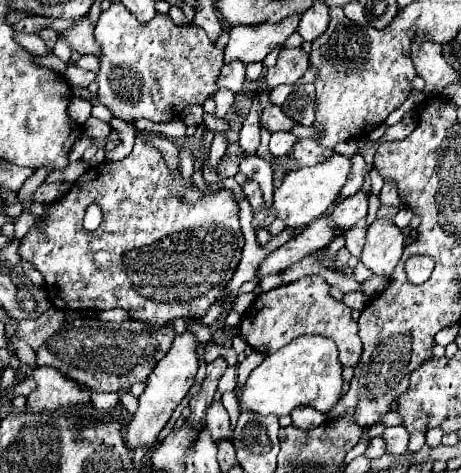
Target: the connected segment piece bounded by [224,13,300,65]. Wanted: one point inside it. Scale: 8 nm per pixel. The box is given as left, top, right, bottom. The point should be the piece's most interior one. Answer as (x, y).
(249, 44)

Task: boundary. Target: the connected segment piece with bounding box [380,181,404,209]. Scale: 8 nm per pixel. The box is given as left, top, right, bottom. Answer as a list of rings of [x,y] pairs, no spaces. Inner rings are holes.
[[[388,181],[384,183],[384,187],[382,187],[382,191],[380,191],[380,201],[382,201],[382,205],[404,209],[404,203],[400,201],[400,197],[398,197],[396,191],[394,191],[394,185],[388,183]]]

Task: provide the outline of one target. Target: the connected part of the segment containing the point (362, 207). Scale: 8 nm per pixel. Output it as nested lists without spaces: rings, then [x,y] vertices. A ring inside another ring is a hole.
[[[360,191],[348,199],[342,199],[336,205],[336,209],[330,213],[330,219],[332,219],[332,227],[338,227],[340,231],[348,231],[366,215],[368,215],[368,195]]]

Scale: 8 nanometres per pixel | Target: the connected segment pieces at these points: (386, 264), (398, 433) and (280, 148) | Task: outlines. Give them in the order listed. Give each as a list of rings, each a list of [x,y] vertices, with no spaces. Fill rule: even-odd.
[[[376,219],[368,229],[362,263],[374,273],[382,277],[390,277],[394,273],[396,263],[400,261],[404,251],[404,235],[402,231],[384,219]]]
[[[402,425],[384,429],[382,439],[386,441],[386,451],[392,455],[402,455],[408,447],[408,431]]]
[[[272,133],[272,137],[270,137],[270,153],[274,157],[284,157],[284,155],[288,155],[294,141],[296,141],[296,137],[292,133]]]

